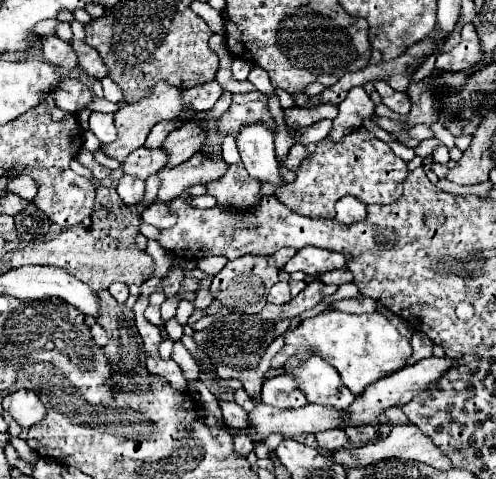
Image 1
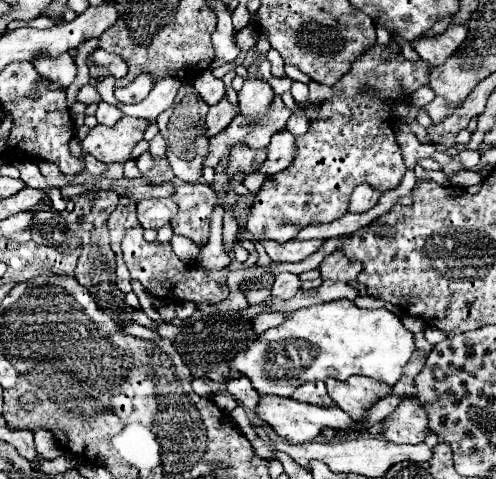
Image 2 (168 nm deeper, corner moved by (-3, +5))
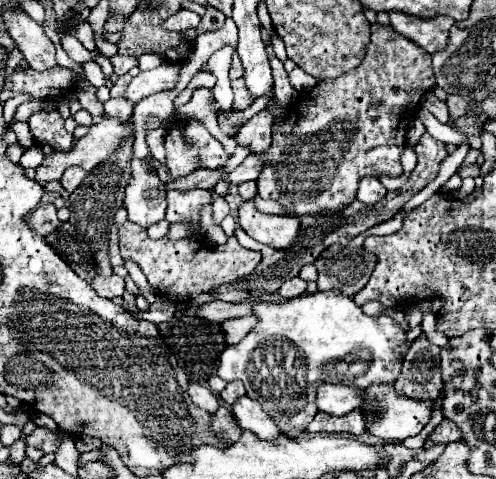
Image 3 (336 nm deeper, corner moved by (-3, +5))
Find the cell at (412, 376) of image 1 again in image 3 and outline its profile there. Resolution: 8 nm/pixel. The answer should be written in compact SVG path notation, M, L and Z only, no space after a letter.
M242 396L232 406L232 414L238 420L242 430L252 430L260 440L276 440L282 436L282 430L278 428L276 420L262 408L258 400L252 400L248 396Z

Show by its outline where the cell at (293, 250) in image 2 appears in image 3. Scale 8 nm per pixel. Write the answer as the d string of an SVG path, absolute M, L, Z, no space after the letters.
M248 200L238 208L240 228L252 236L256 242L272 248L290 248L300 238L300 220L288 216L262 214L254 208L254 202Z

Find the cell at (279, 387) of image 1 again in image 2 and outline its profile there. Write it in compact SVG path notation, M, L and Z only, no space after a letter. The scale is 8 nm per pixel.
M320 380L302 384L300 388L296 388L296 392L292 394L292 400L308 402L308 404L334 404L334 400L326 392L326 384Z

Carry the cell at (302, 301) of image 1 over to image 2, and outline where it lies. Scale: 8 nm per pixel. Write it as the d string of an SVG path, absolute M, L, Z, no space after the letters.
M264 312L264 314L258 314L256 318L252 318L252 330L254 334L262 334L264 330L268 328L274 328L276 324L280 324L288 314L282 314L282 312Z

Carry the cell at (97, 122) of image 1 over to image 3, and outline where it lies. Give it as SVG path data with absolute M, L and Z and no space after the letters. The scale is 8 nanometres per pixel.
M122 96L120 98L110 98L108 102L104 102L104 116L114 116L122 122L130 120L132 116L132 104L128 104L128 100L124 100Z

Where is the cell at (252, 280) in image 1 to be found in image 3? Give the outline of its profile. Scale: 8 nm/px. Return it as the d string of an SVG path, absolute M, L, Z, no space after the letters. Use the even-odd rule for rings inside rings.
M372 24L372 38L362 64L336 80L322 80L312 90L302 92L294 98L288 108L288 120L274 128L274 140L268 152L260 156L264 160L264 172L256 180L258 194L264 200L278 202L286 216L316 216L316 214L336 214L350 206L356 198L358 182L366 176L390 176L402 174L400 154L406 146L406 132L420 106L422 96L432 90L434 74L430 56L398 32ZM278 188L302 188L302 192L280 192Z

